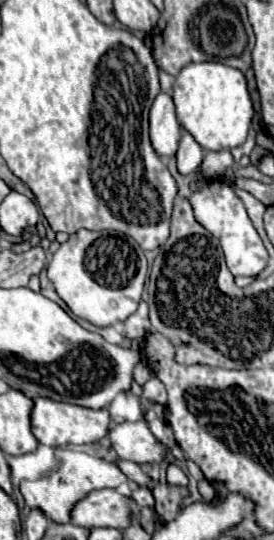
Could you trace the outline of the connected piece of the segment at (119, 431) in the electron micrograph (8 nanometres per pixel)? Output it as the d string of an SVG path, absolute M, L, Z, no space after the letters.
M143 421L117 423L109 429L107 437L121 459L135 463L159 463L163 459L163 445L155 439Z

